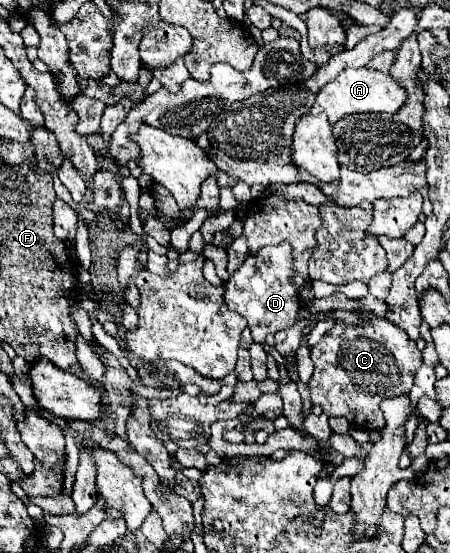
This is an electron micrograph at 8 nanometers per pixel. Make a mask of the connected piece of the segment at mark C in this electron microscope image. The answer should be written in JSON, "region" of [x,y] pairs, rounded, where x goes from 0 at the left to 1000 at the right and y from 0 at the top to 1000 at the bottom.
{"region":[[[816,561],[789,564],[816,575],[816,593],[749,580],[713,618],[691,629],[691,651],[700,662],[687,687],[691,723],[696,731],[718,734],[727,752],[762,752],[793,774],[838,778],[851,770],[851,749],[842,741],[847,723],[909,712],[922,673],[940,655],[927,622],[909,615],[887,590]]]}

